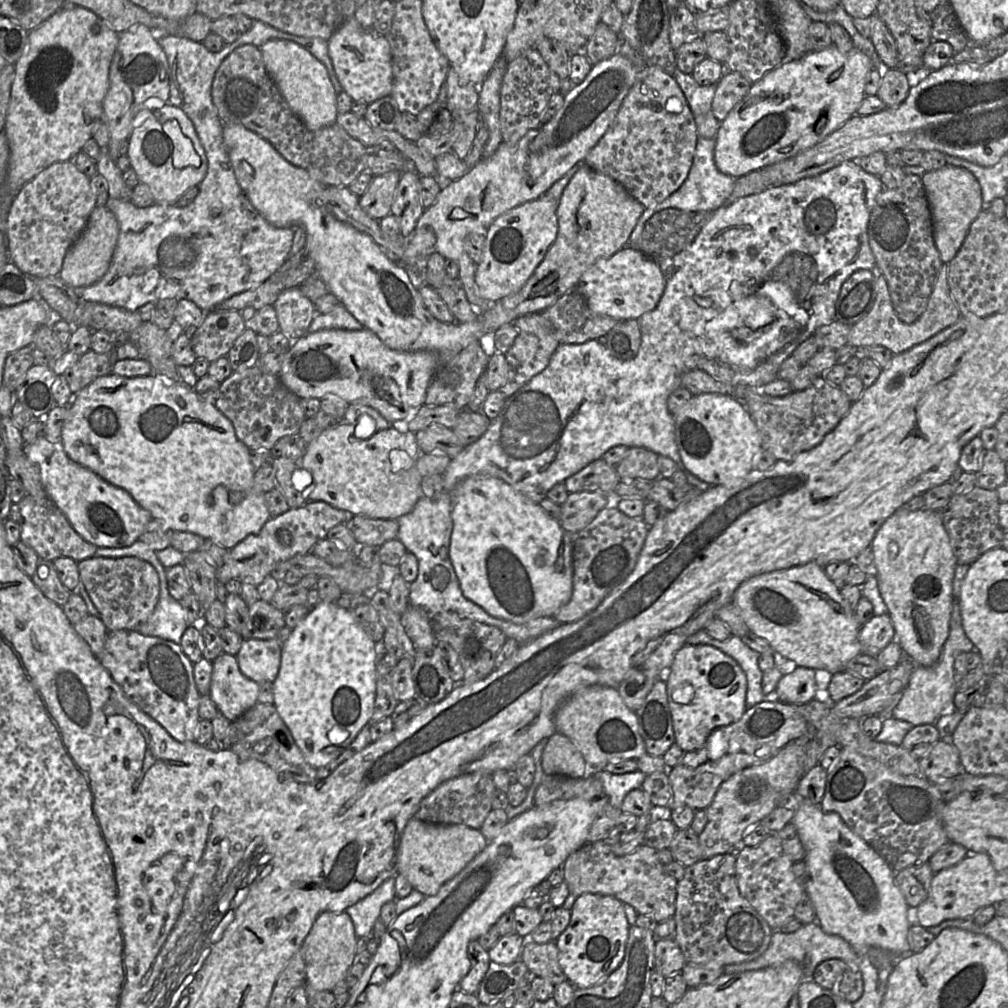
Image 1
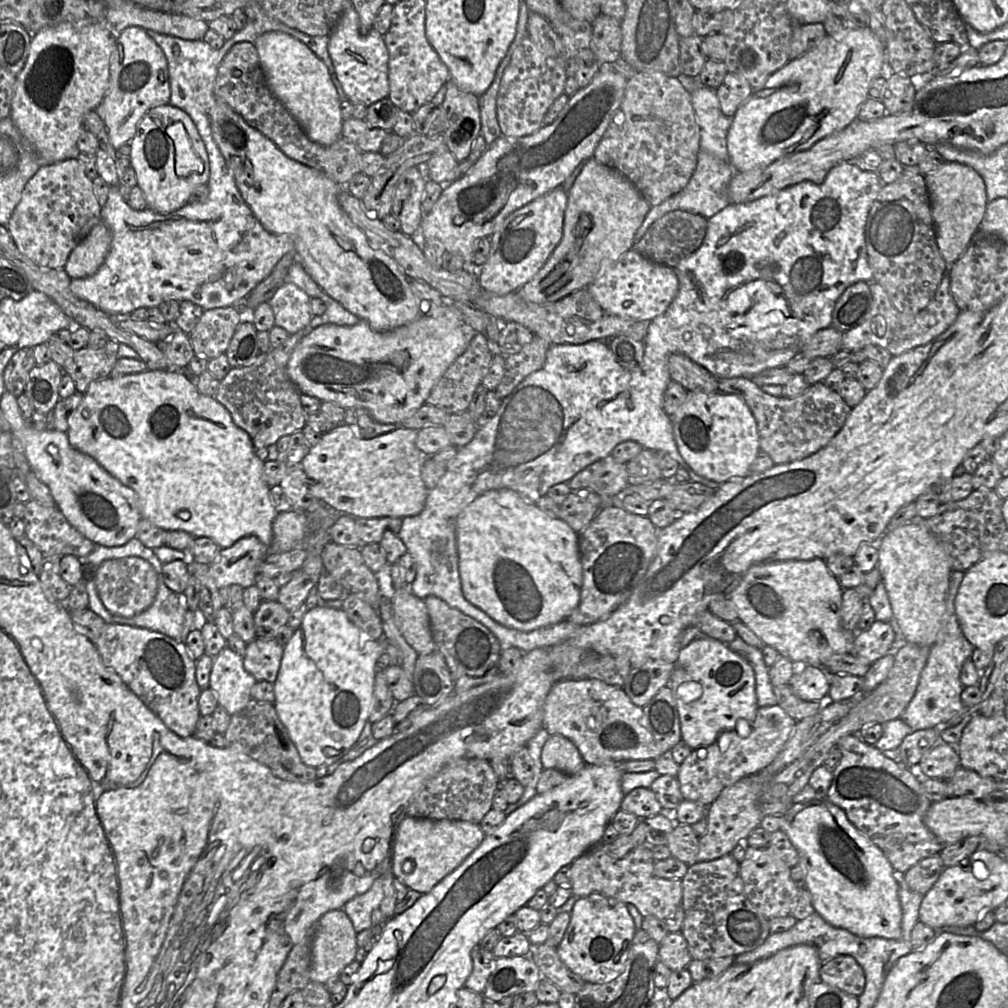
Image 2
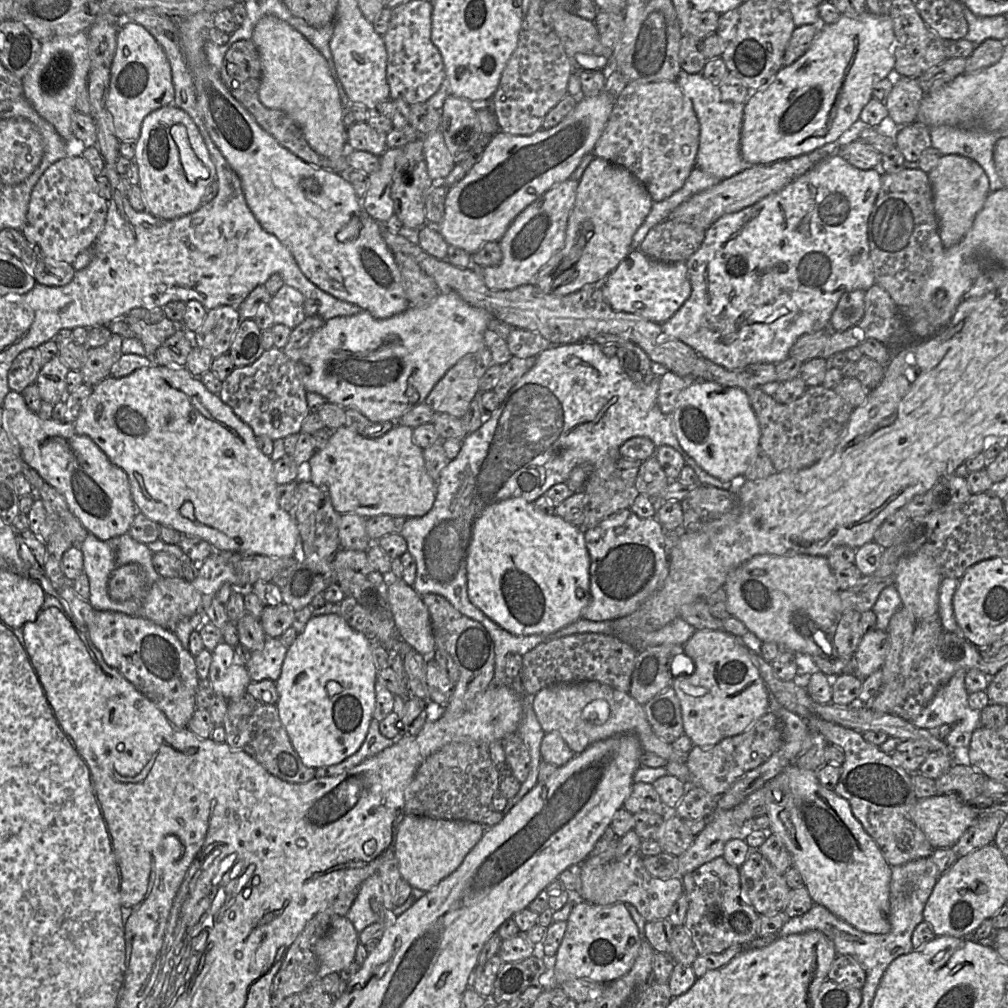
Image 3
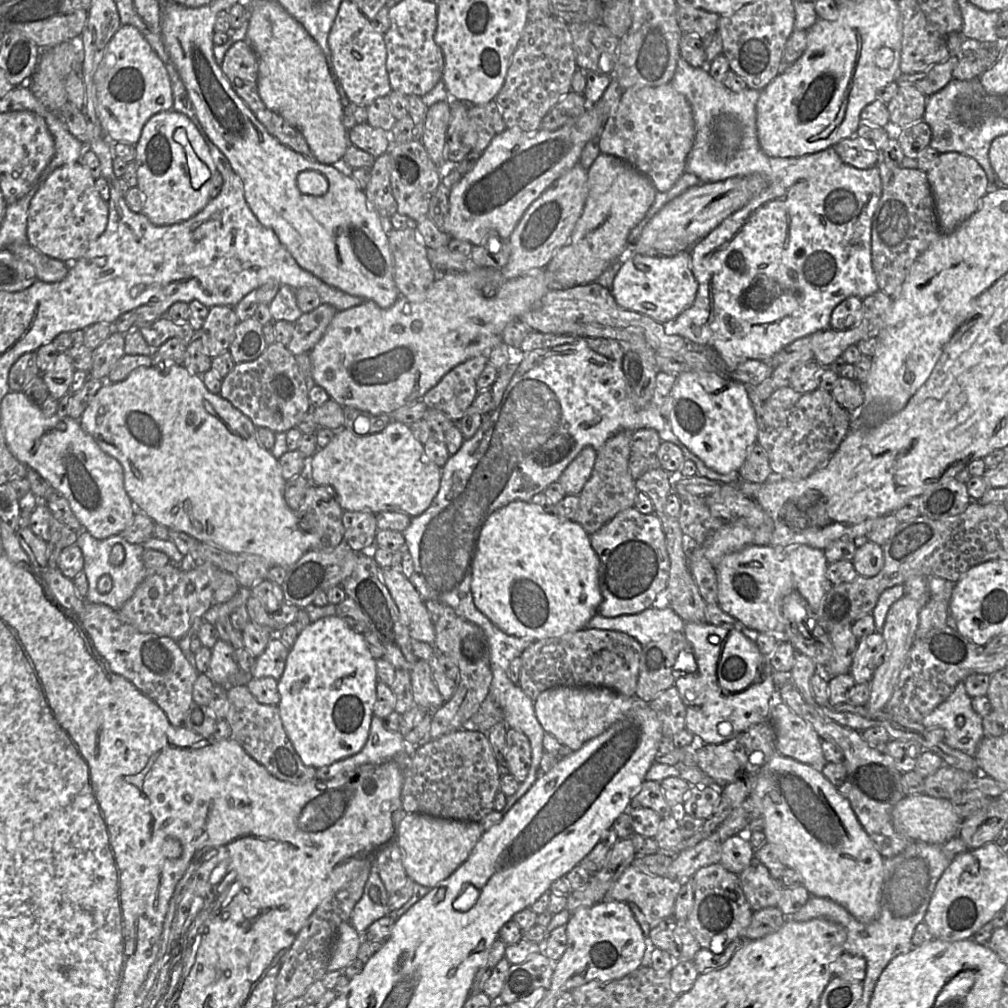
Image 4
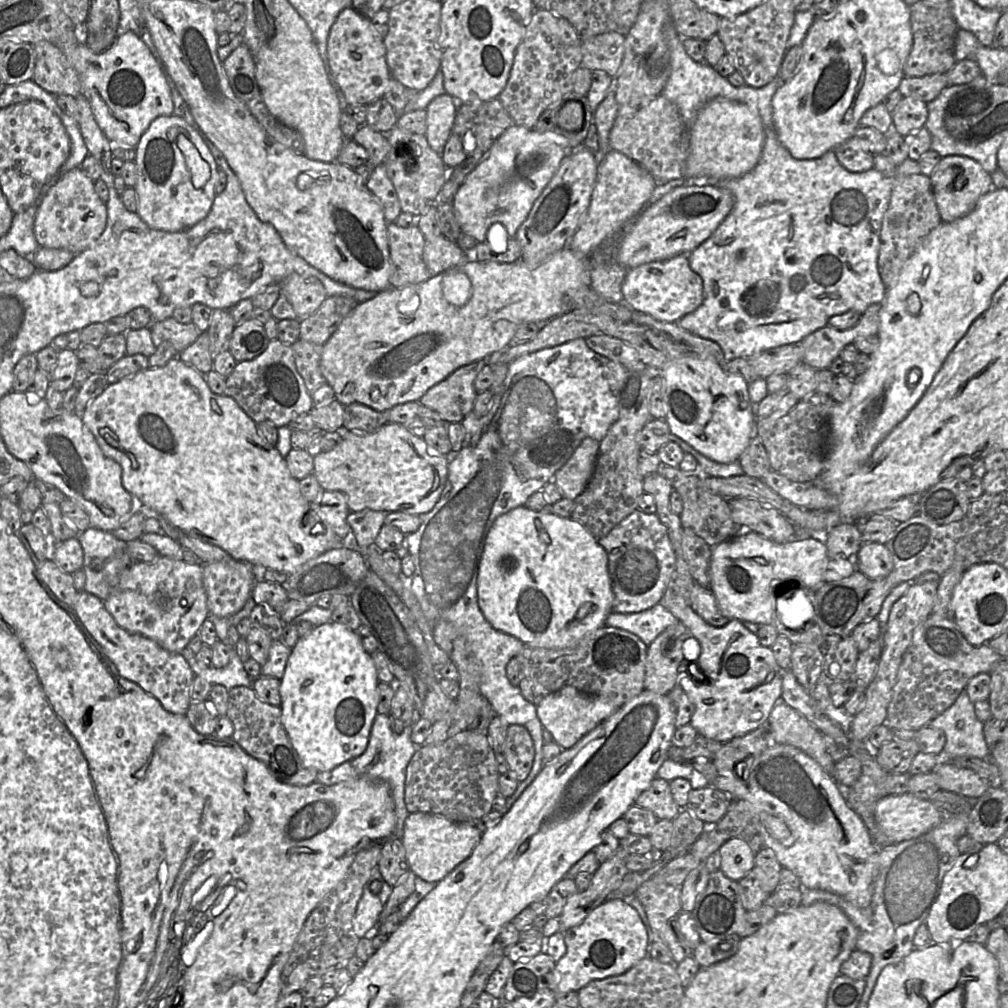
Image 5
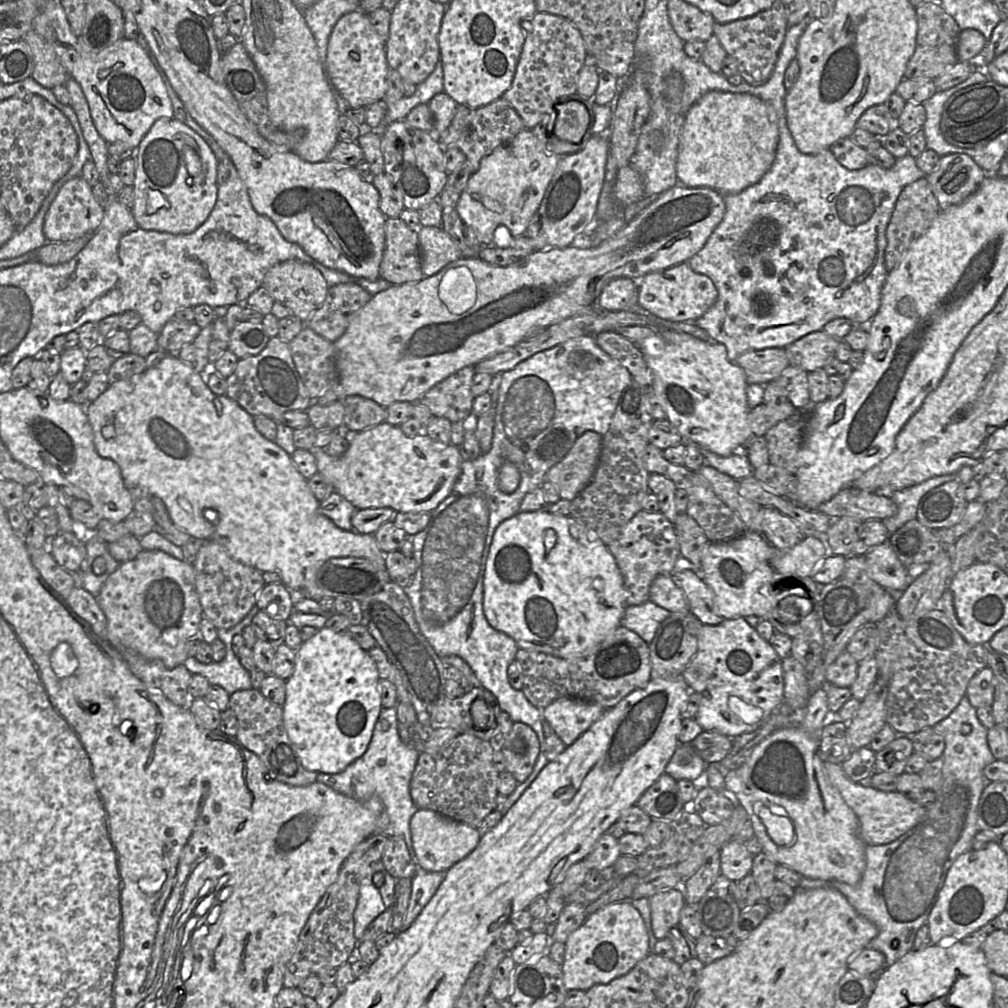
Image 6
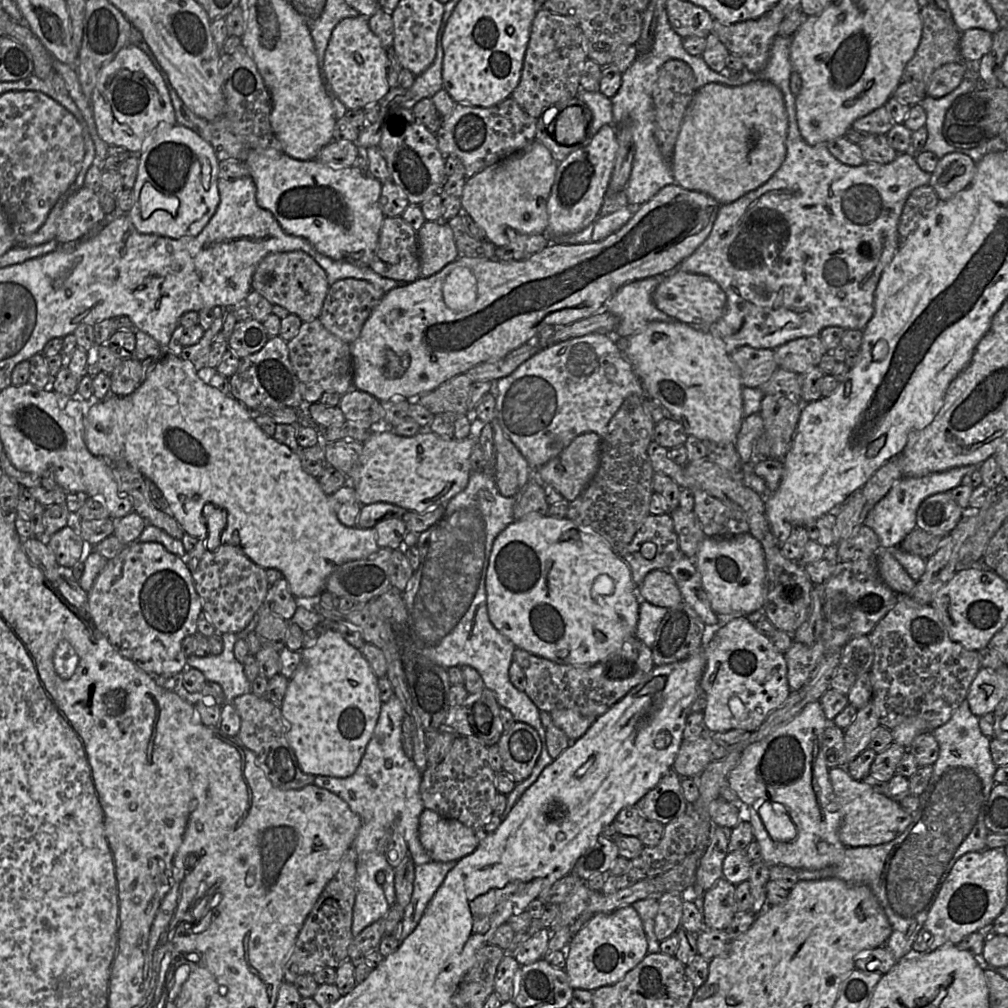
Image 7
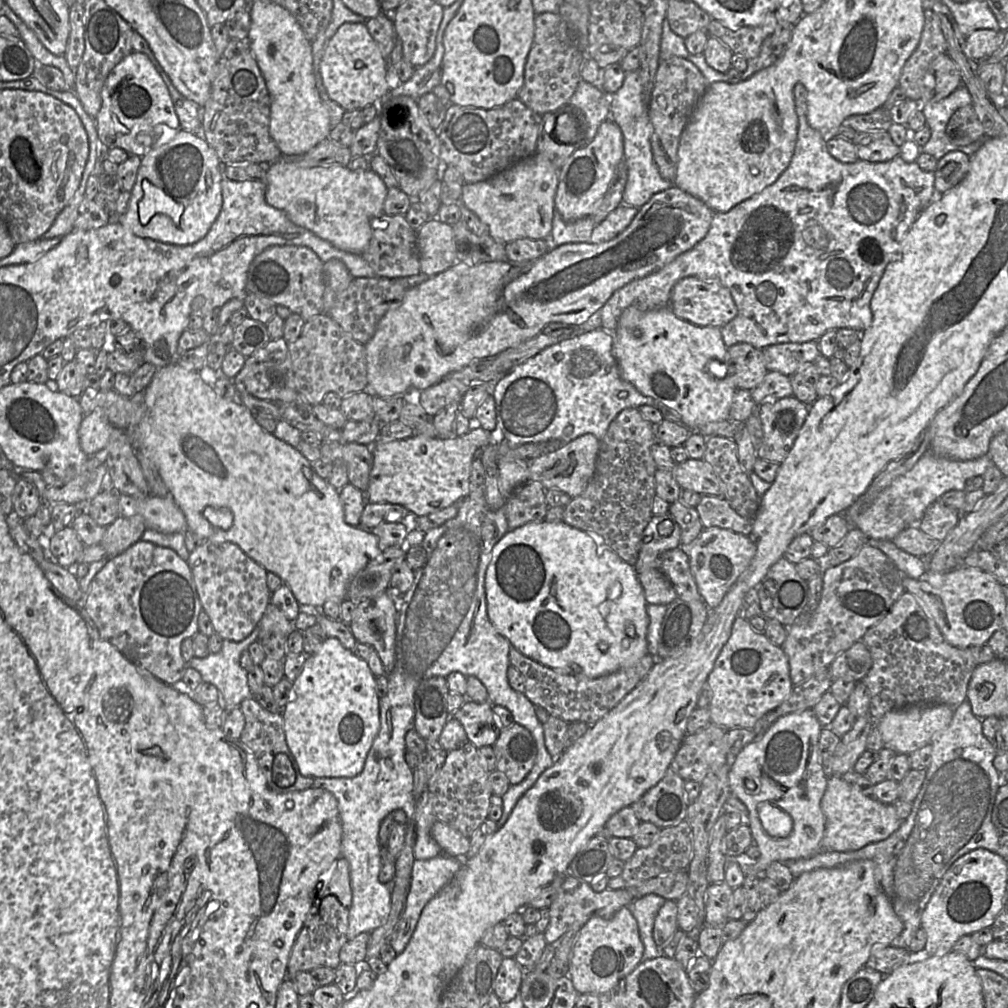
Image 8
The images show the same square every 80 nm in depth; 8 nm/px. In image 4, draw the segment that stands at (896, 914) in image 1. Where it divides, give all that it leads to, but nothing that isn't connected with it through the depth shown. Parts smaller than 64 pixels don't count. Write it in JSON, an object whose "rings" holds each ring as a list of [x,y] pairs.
{"rings":[[[776,752],[766,764],[761,766],[757,772],[749,772],[748,774],[741,774],[740,776],[743,776],[742,779],[749,789],[749,797],[753,798],[761,810],[761,817],[764,819],[763,833],[766,836],[766,842],[774,846],[775,852],[787,868],[792,868],[800,874],[803,879],[803,886],[809,891],[810,895],[833,900],[843,906],[862,923],[871,923],[876,920],[880,912],[881,889],[884,880],[884,857],[880,854],[876,845],[860,824],[851,807],[850,801],[839,793],[838,788],[836,788],[819,769],[798,762],[792,758],[782,756],[778,752]]]}

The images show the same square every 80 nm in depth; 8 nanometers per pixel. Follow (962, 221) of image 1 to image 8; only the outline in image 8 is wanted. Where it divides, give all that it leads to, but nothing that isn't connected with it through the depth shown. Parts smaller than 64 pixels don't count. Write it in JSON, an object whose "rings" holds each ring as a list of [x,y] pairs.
{"rings":[[[951,151],[938,160],[934,187],[938,195],[958,185],[970,168],[970,158],[962,151]]]}

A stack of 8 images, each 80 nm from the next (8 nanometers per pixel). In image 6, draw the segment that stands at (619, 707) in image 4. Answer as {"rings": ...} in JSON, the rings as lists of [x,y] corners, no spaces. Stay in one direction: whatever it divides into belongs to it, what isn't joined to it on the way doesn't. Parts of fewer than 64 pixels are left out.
{"rings":[[[561,697],[542,710],[543,718],[566,746],[573,744],[606,712],[602,706],[572,697]]]}

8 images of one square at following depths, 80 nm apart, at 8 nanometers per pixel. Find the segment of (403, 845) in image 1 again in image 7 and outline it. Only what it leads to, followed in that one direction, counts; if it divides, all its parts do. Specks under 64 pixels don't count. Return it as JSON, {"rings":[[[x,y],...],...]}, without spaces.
{"rings":[[[424,809],[419,818],[419,839],[431,861],[458,861],[479,845],[475,831],[456,819]]]}

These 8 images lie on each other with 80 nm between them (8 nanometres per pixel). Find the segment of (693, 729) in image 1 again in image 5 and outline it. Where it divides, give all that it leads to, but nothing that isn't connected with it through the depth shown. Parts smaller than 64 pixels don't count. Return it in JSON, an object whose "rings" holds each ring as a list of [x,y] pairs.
{"rings":[[[671,586],[667,588],[659,603],[690,630],[700,645],[696,666],[703,673],[704,680],[696,680],[690,672],[685,672],[680,675],[677,682],[677,686],[685,692],[695,706],[689,724],[697,730],[698,734],[721,743],[726,743],[767,724],[775,701],[782,697],[783,685],[780,666],[776,662],[772,649],[762,646],[757,634],[749,631],[740,620],[731,619],[723,627],[708,624]]]}

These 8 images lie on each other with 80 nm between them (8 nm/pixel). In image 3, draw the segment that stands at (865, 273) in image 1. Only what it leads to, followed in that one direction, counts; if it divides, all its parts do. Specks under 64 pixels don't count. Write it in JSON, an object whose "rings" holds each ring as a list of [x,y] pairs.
{"rings":[[[864,290],[845,292],[832,314],[830,330],[842,332],[856,326],[865,314]]]}

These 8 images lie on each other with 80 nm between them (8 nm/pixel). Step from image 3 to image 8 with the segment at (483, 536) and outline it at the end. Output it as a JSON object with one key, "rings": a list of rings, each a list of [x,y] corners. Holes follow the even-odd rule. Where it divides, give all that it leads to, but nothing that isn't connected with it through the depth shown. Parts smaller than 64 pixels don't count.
{"rings":[[[530,522],[516,529],[510,529],[493,547],[491,561],[485,574],[485,591],[487,614],[495,629],[503,635],[510,644],[525,656],[552,668],[556,671],[597,678],[621,668],[630,667],[642,657],[649,654],[647,643],[647,630],[649,617],[647,602],[640,584],[638,574],[634,567],[621,559],[604,541],[594,532],[586,532],[572,527],[565,522]],[[599,643],[608,645],[606,651],[599,648]]]}

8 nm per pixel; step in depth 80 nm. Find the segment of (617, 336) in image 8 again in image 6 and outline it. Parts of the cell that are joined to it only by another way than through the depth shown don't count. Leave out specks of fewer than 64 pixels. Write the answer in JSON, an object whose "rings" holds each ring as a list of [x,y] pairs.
{"rings":[[[657,329],[655,335],[644,339],[639,346],[644,359],[653,372],[653,387],[663,410],[672,425],[684,439],[690,439],[700,448],[727,457],[744,446],[751,437],[747,400],[747,380],[744,370],[730,361],[725,345],[712,341],[703,341],[684,332],[670,329]]]}

